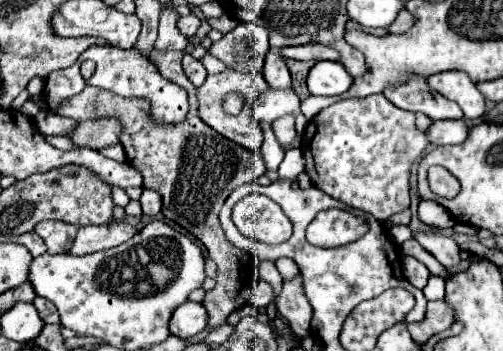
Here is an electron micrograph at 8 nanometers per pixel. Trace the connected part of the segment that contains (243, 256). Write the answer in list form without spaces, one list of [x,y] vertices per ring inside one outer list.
[[[151,52],[151,62],[157,64],[159,74],[181,86],[189,96],[189,114],[179,124],[157,124],[151,120],[149,110],[151,104],[147,100],[137,98],[121,98],[111,90],[101,90],[87,86],[83,92],[75,94],[73,98],[63,100],[57,106],[59,116],[69,116],[77,122],[89,118],[103,118],[113,116],[121,122],[119,142],[125,148],[127,160],[143,174],[143,188],[151,188],[161,194],[163,198],[163,216],[183,226],[189,234],[201,240],[209,252],[209,258],[217,264],[217,278],[215,288],[207,290],[205,300],[201,302],[207,310],[209,322],[207,328],[219,328],[227,322],[229,314],[253,298],[253,290],[257,284],[257,262],[247,252],[239,252],[219,228],[219,210],[227,196],[241,184],[255,180],[259,174],[265,172],[265,164],[257,154],[239,148],[237,144],[221,138],[215,130],[211,130],[197,112],[197,88],[187,80],[181,68],[183,52]]]

